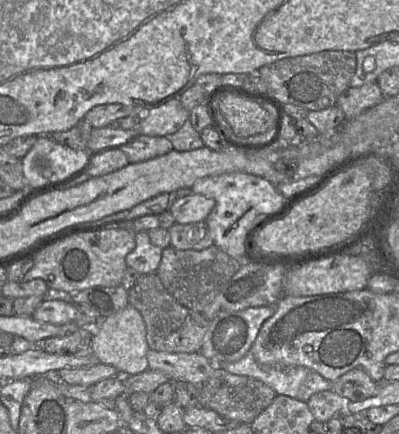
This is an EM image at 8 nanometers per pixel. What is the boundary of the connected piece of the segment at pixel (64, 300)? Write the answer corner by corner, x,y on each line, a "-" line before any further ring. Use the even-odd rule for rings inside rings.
67,293
47,296
31,316
34,320
64,325
74,320
75,305

